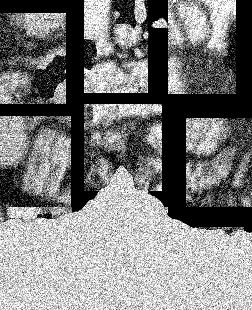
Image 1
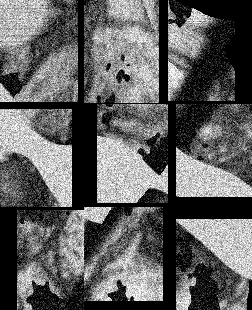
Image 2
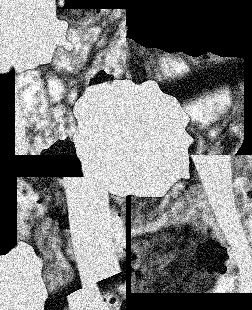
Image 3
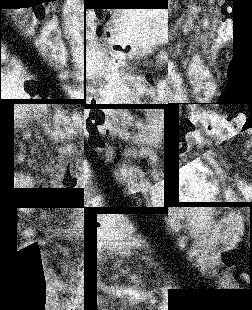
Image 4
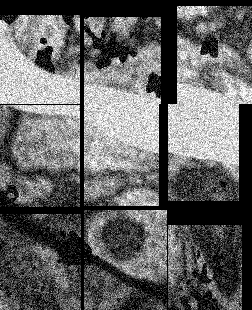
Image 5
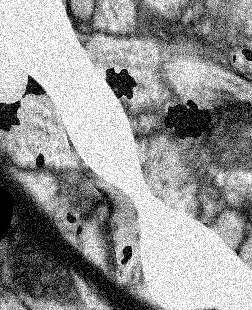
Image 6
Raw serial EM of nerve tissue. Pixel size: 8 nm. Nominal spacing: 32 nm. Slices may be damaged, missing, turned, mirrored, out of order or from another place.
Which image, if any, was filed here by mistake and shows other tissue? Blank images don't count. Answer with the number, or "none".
3

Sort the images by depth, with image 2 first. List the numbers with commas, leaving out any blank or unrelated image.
2, 6, 1, 5, 4

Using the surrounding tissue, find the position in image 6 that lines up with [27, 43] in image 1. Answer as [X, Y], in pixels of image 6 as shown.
[178, 25]

